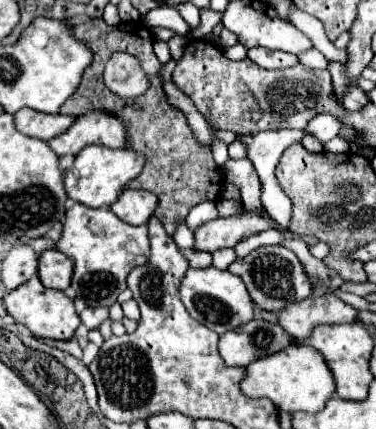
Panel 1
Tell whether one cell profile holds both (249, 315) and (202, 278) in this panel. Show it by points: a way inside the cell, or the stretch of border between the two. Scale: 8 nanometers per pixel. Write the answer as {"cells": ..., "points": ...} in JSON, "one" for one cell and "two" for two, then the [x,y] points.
{"cells":"one","points":[[223,295]]}

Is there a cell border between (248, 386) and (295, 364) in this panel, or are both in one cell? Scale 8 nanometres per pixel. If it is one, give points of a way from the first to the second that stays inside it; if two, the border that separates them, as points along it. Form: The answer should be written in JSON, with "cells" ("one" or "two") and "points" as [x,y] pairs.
{"cells":"one","points":[[275,379]]}

